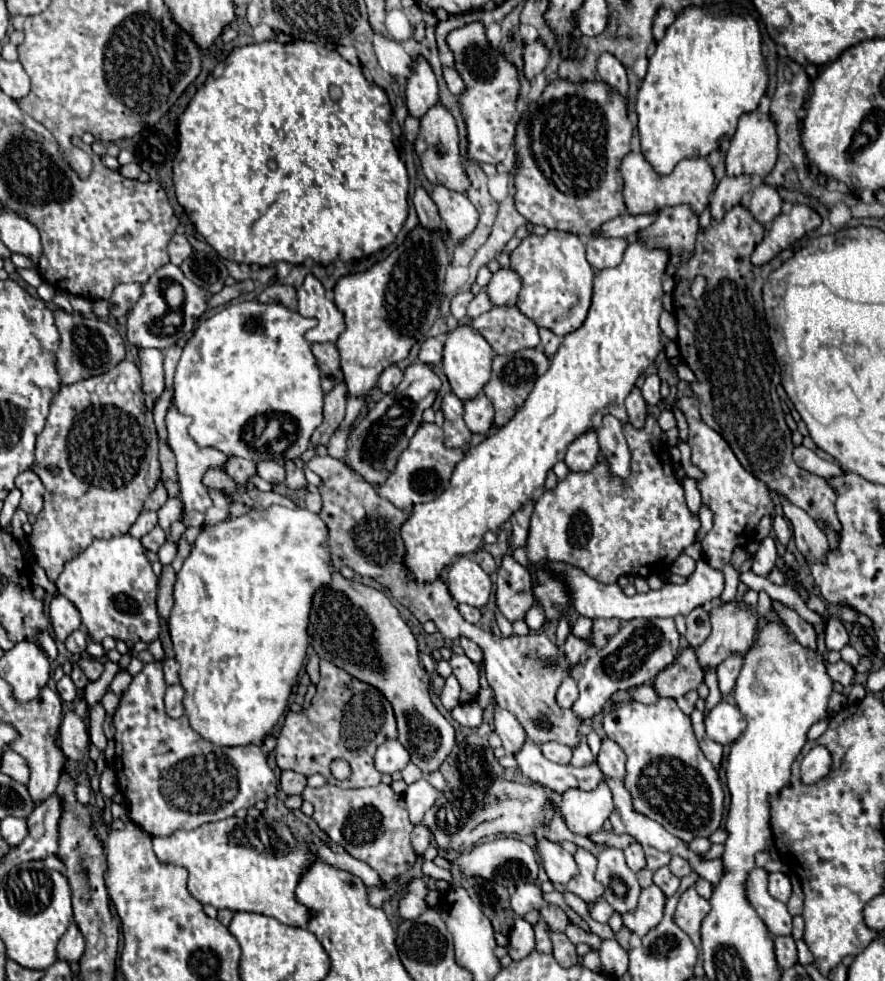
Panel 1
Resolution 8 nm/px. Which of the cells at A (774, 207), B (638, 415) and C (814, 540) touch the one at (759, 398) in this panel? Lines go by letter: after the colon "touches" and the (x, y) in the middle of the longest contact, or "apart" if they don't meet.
A: touches (756, 219)
B: apart
C: touches (799, 506)

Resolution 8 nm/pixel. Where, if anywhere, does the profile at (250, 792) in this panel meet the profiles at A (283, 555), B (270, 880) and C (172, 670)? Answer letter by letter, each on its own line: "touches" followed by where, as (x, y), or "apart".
A: touches (212, 741)
B: touches (194, 828)
C: touches (163, 673)

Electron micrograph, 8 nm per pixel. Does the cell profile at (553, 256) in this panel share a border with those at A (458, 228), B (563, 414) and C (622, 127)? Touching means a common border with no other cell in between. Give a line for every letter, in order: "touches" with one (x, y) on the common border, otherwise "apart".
A: apart
B: touches (587, 311)
C: touches (566, 231)

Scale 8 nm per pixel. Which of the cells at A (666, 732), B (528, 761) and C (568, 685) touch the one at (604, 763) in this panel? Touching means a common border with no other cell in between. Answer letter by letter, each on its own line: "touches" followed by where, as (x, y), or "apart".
A: touches (624, 753)
B: touches (600, 770)
C: apart

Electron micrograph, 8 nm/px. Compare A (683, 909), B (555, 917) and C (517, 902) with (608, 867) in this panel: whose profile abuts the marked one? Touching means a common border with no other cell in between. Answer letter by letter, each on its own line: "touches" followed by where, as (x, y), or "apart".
A: apart
B: apart
C: apart

